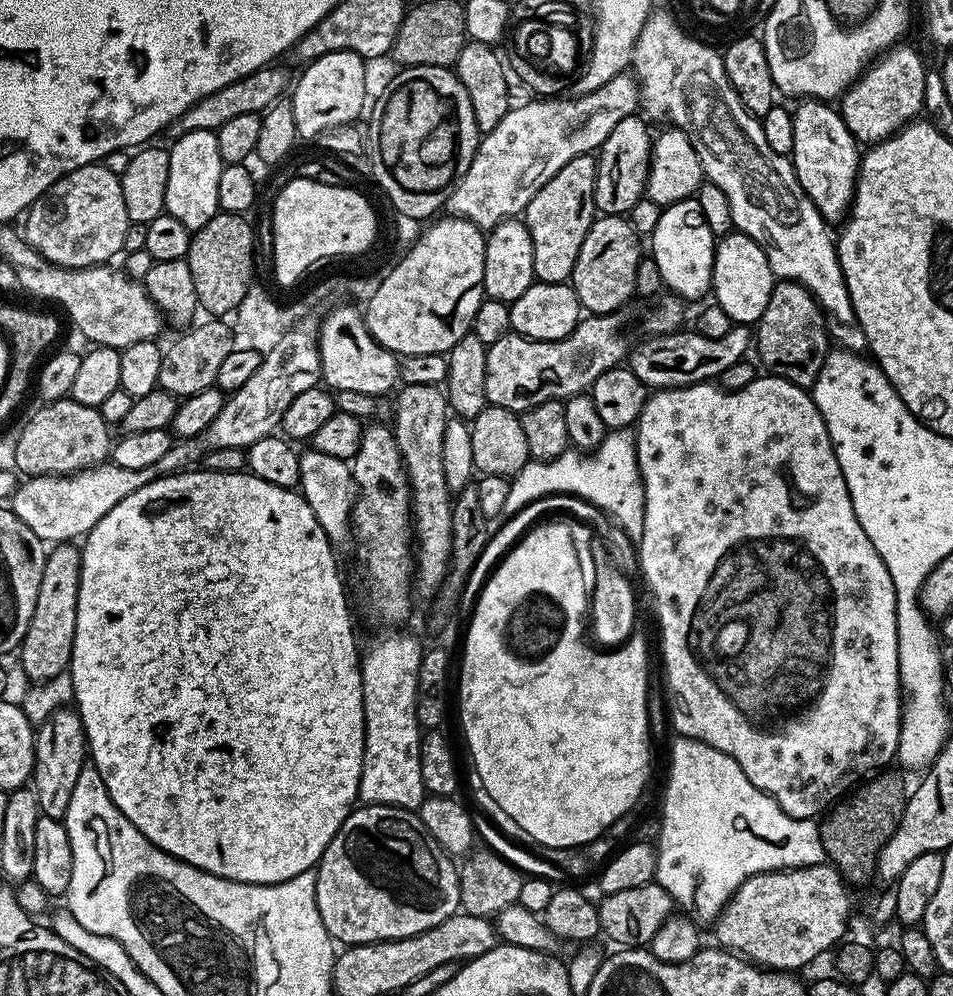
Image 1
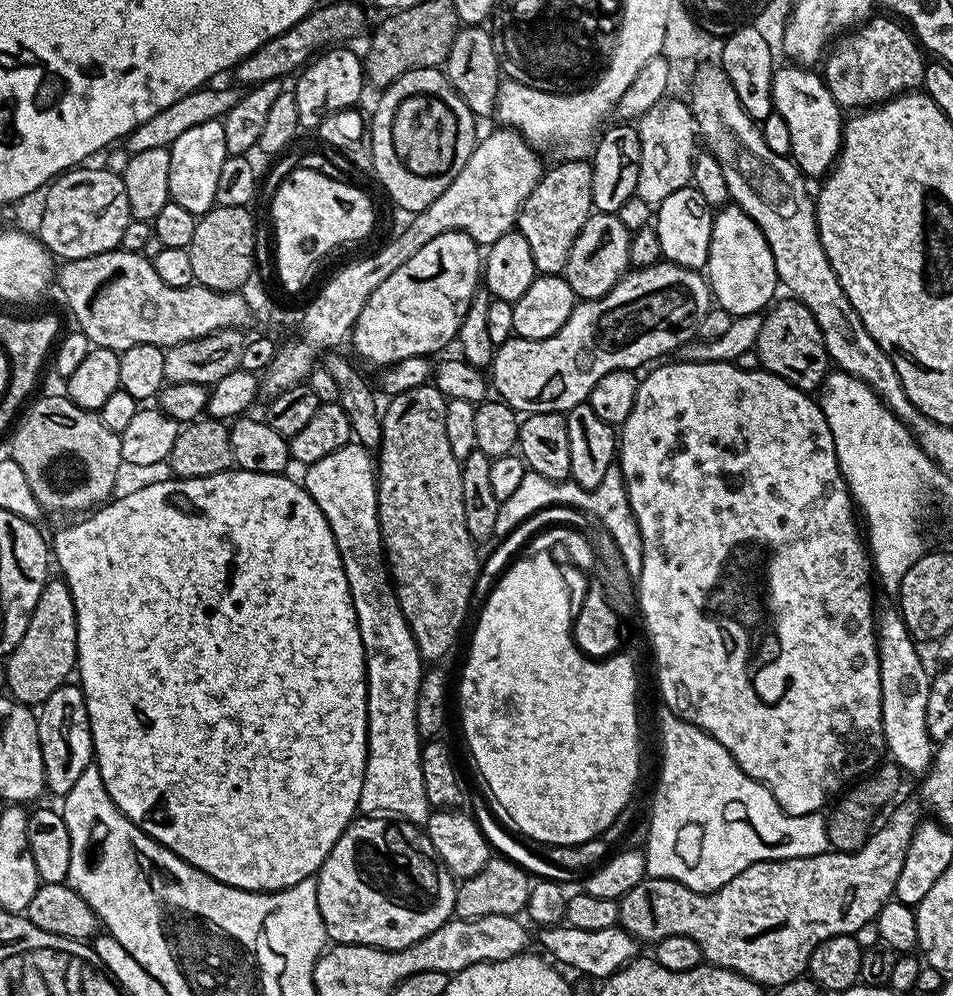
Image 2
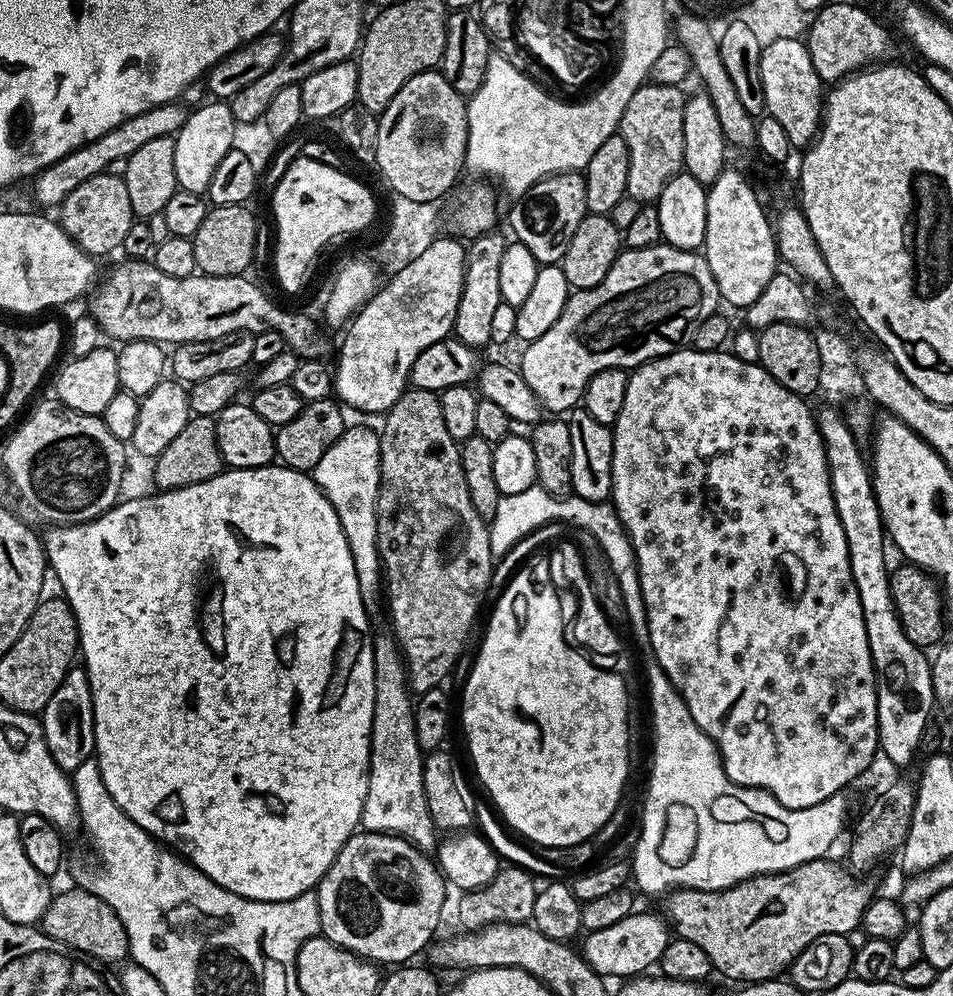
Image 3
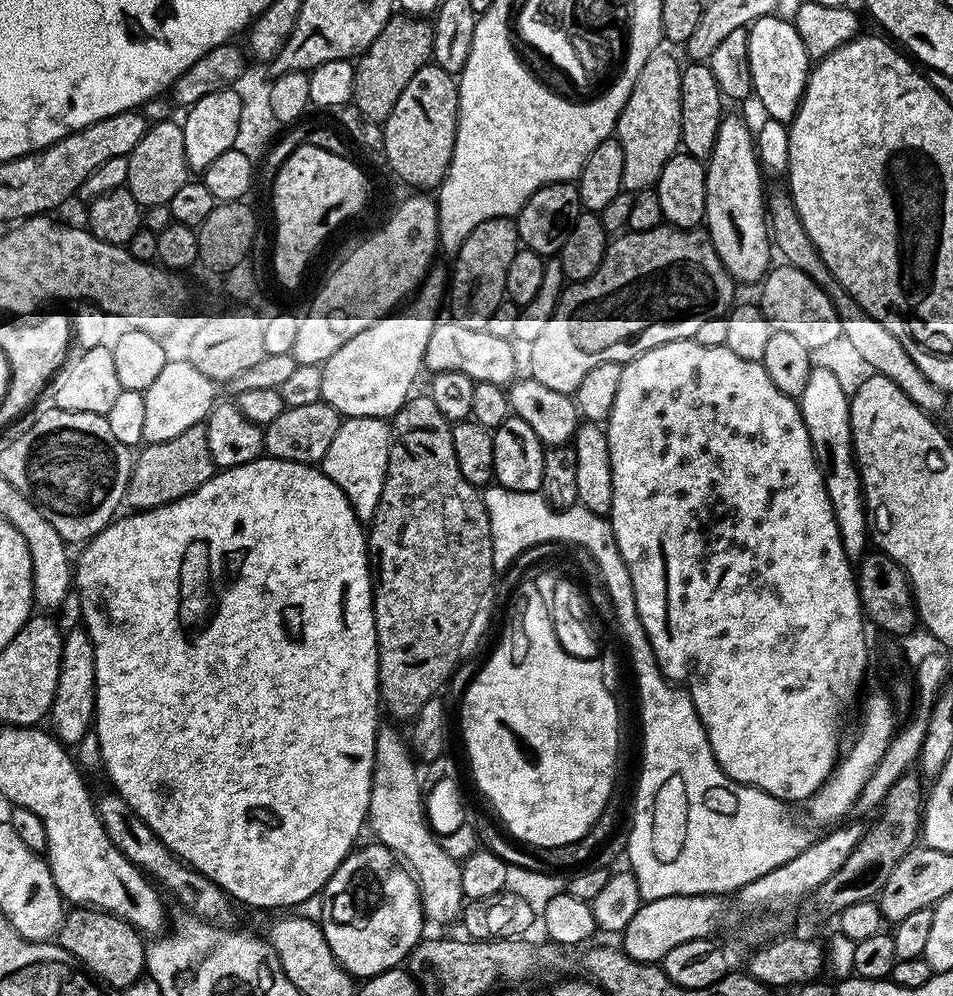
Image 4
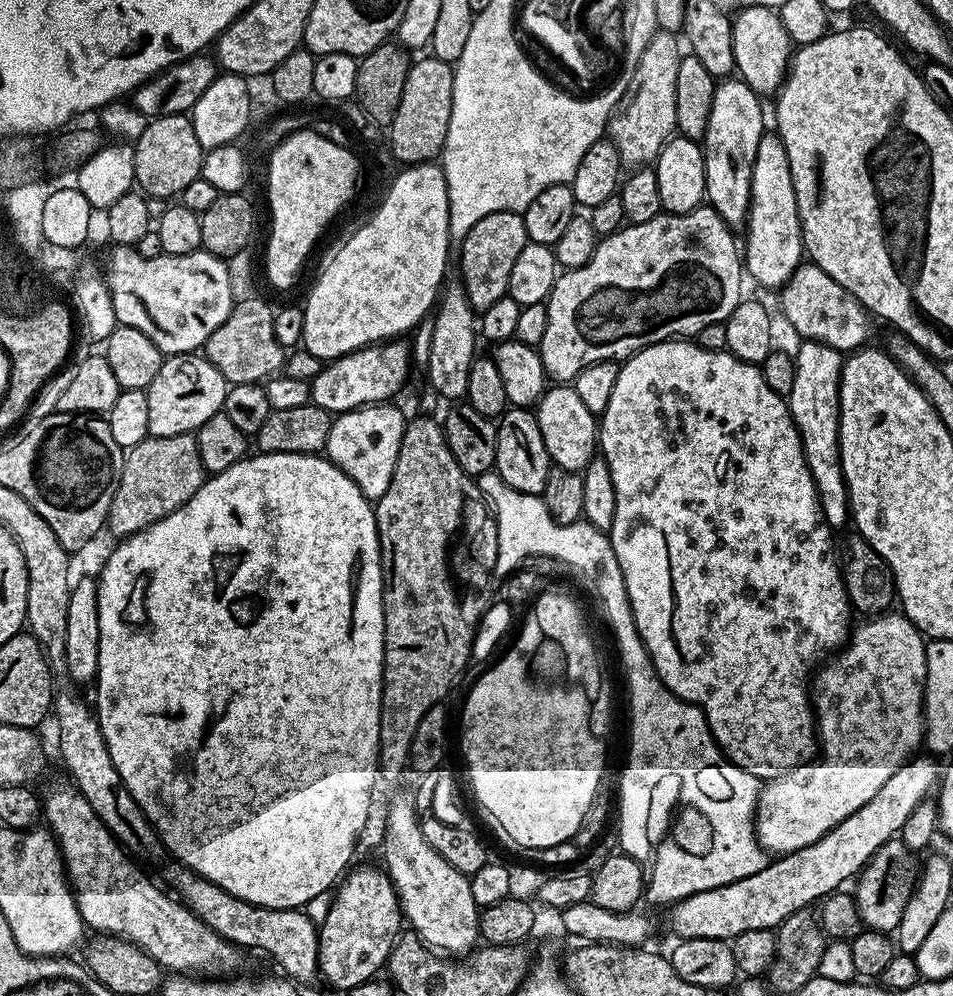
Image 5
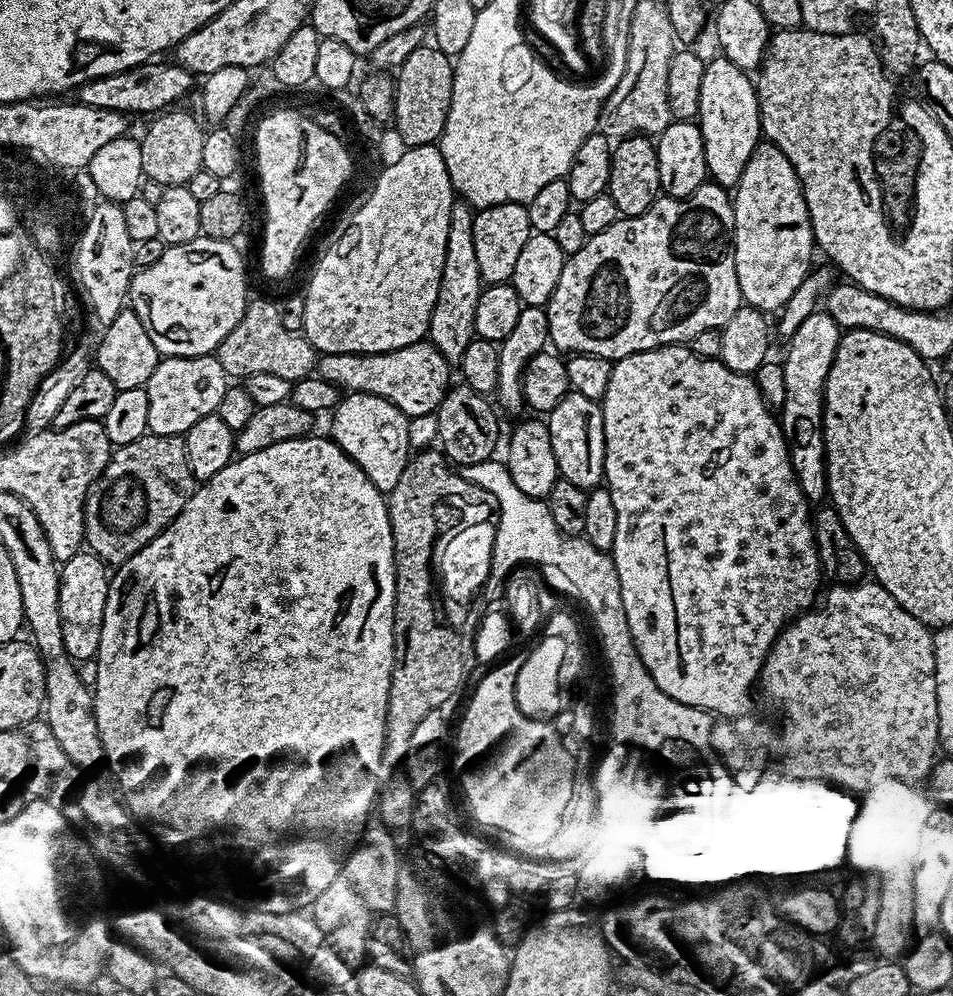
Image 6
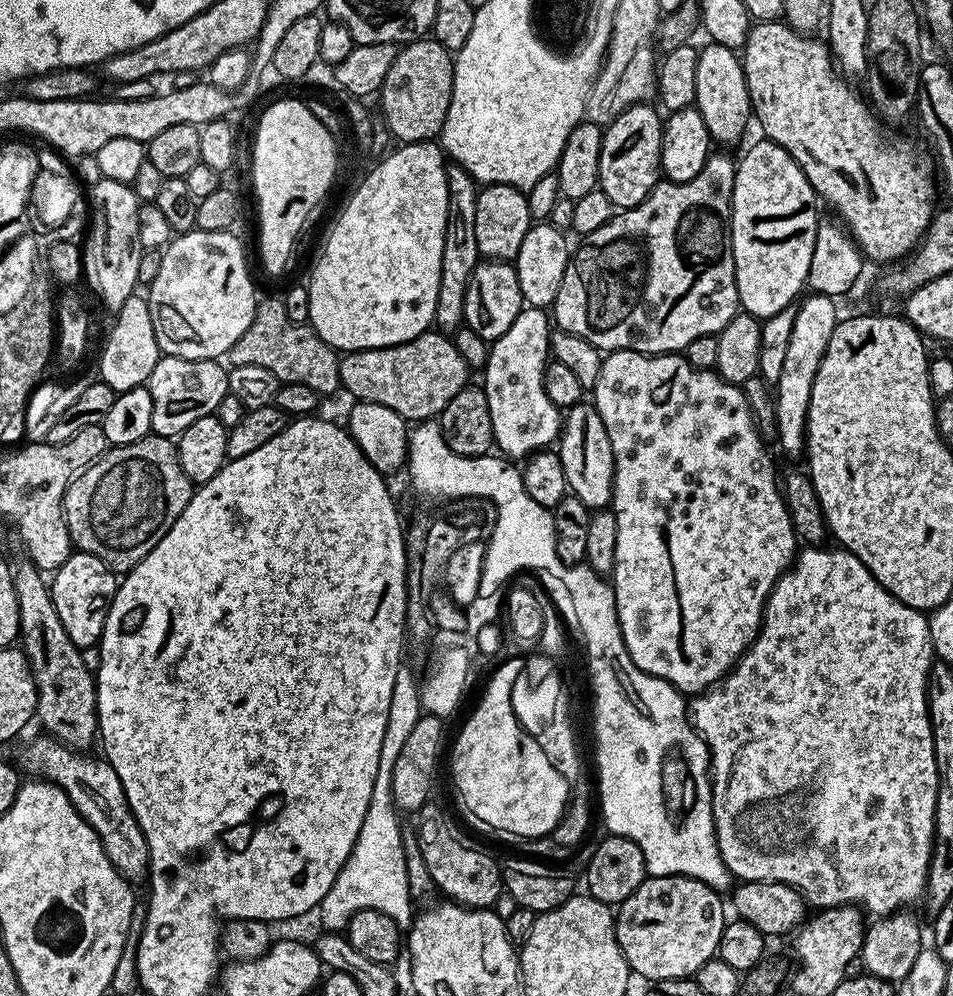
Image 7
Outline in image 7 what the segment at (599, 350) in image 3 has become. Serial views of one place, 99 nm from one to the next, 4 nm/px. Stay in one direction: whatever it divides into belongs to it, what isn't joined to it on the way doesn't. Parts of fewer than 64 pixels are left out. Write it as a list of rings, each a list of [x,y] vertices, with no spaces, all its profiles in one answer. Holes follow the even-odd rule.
[[[716,154],[709,155],[706,163],[702,166],[702,170],[698,170],[698,178],[690,178],[690,182],[678,182],[675,184],[672,180],[665,179],[663,182],[654,186],[654,190],[645,198],[638,206],[633,208],[625,208],[617,211],[613,215],[610,222],[606,222],[606,226],[602,226],[602,230],[594,230],[594,234],[583,237],[580,249],[571,253],[568,265],[566,266],[566,274],[562,278],[562,286],[558,286],[558,294],[556,300],[550,309],[551,315],[554,317],[554,324],[559,331],[569,332],[570,334],[578,334],[578,338],[586,338],[586,342],[590,342],[594,347],[600,349],[601,353],[607,354],[609,352],[643,352],[645,354],[680,354],[683,353],[684,348],[690,342],[694,342],[694,338],[699,336],[710,336],[718,334],[726,326],[726,322],[730,322],[730,318],[735,316],[738,311],[740,303],[740,295],[736,289],[736,267],[734,266],[734,254],[732,253],[732,191],[734,190],[734,178],[736,177],[737,161],[731,160],[728,156],[716,156]]]

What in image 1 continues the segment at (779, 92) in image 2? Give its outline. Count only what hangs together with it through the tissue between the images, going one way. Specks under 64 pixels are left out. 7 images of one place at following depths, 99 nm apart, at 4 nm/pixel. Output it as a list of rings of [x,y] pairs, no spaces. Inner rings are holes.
[[[804,98],[792,112],[794,122],[794,146],[792,169],[796,172],[802,190],[814,202],[814,206],[829,222],[843,221],[852,207],[852,195],[856,192],[856,175],[862,159],[858,141],[850,134],[846,122],[831,103]]]

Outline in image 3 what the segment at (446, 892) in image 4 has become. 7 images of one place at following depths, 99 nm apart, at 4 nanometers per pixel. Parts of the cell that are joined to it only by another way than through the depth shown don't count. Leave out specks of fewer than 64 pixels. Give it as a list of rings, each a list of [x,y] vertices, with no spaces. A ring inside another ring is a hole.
[[[391,634],[377,635],[372,641],[372,653],[376,679],[372,749],[360,828],[366,832],[391,832],[428,854],[437,847],[438,832],[426,802],[424,756],[414,730],[414,696],[408,687],[404,658],[400,655],[396,637]]]

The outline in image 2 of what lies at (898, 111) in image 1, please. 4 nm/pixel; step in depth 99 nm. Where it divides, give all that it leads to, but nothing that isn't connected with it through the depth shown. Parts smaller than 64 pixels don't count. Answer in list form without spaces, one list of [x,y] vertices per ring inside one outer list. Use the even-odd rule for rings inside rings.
[[[873,15],[849,35],[853,36],[845,44],[837,43],[836,52],[827,53],[822,64],[824,84],[841,110],[867,110],[923,85],[925,53],[915,35],[903,23],[892,20]]]

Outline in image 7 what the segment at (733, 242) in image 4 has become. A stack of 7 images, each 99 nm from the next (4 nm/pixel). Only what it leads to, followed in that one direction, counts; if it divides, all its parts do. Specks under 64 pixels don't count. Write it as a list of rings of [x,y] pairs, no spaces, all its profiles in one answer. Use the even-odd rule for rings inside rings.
[[[708,42],[705,45],[705,48],[701,47],[699,49],[698,90],[696,91],[694,106],[702,114],[702,122],[706,122],[706,130],[715,143],[717,140],[720,144],[736,144],[743,138],[744,131],[748,128],[748,120],[750,124],[753,119],[752,103],[750,102],[750,94],[744,77],[744,66],[741,57],[725,44]]]

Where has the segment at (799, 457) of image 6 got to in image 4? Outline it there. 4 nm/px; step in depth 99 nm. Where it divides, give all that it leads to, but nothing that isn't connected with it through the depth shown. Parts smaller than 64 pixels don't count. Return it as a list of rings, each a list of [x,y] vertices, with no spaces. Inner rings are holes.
[[[813,367],[810,378],[806,378],[806,390],[798,397],[802,422],[810,434],[816,464],[834,510],[838,534],[842,538],[844,553],[850,558],[865,555],[870,544],[868,509],[864,507],[864,488],[860,485],[860,471],[856,465],[856,451],[852,445],[850,426],[850,396],[844,393],[844,384],[828,368]]]

